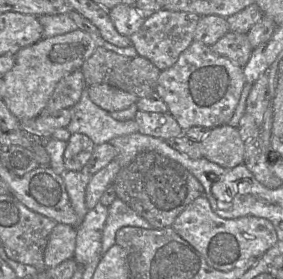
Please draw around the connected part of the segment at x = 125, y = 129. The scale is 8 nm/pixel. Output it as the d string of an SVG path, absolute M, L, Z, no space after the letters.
M88 86L82 92L80 100L71 110L71 121L67 130L88 136L97 146L110 142L112 139L136 133L139 130L134 119L118 121L110 113L95 105L89 97Z

